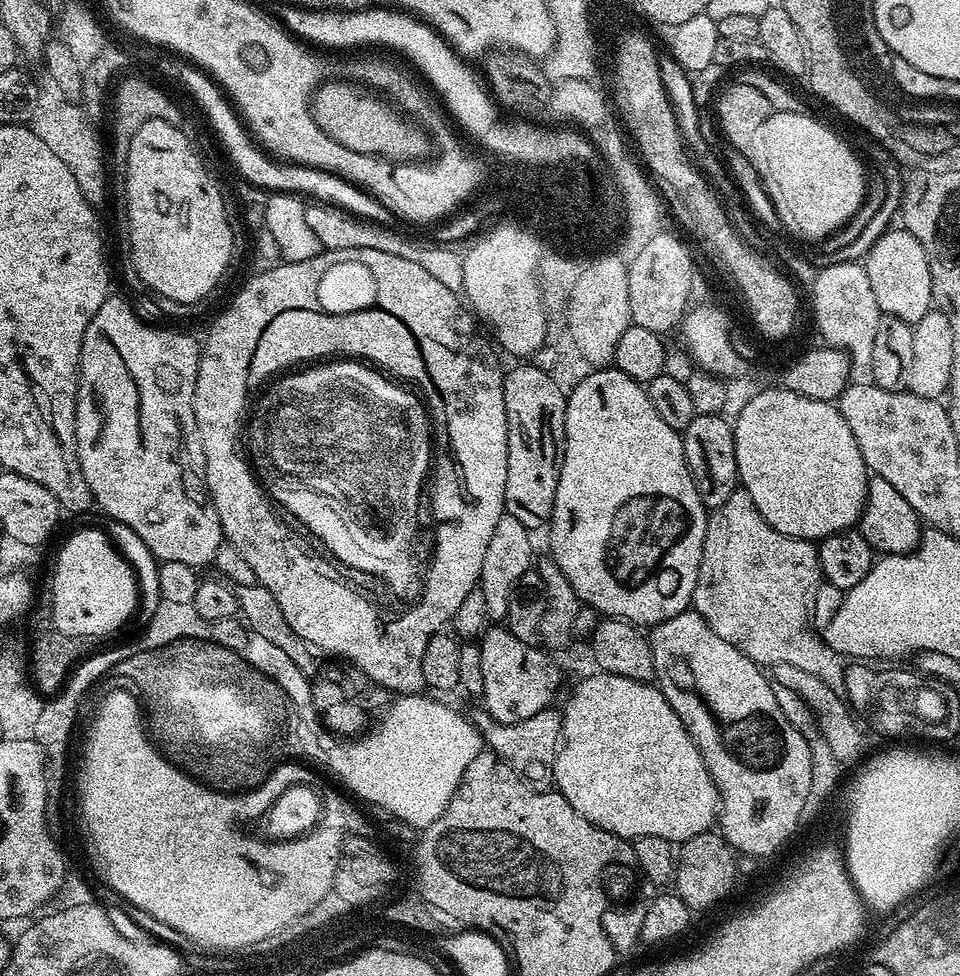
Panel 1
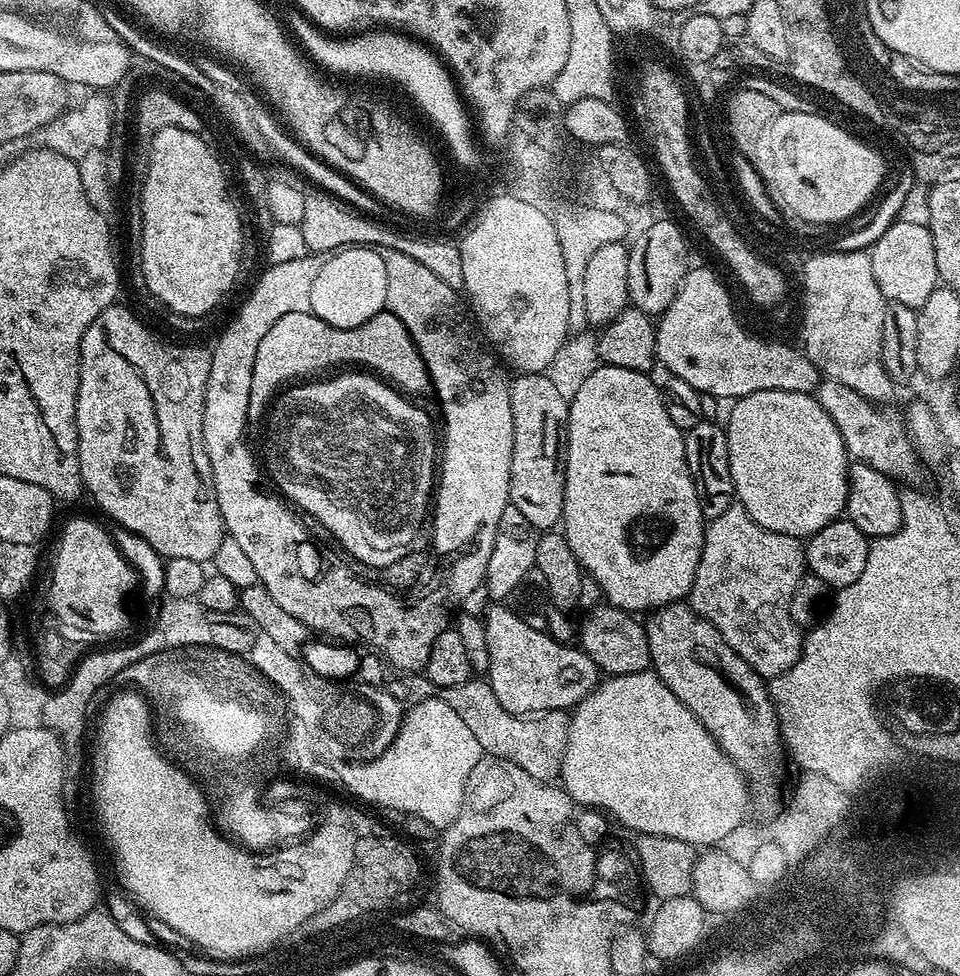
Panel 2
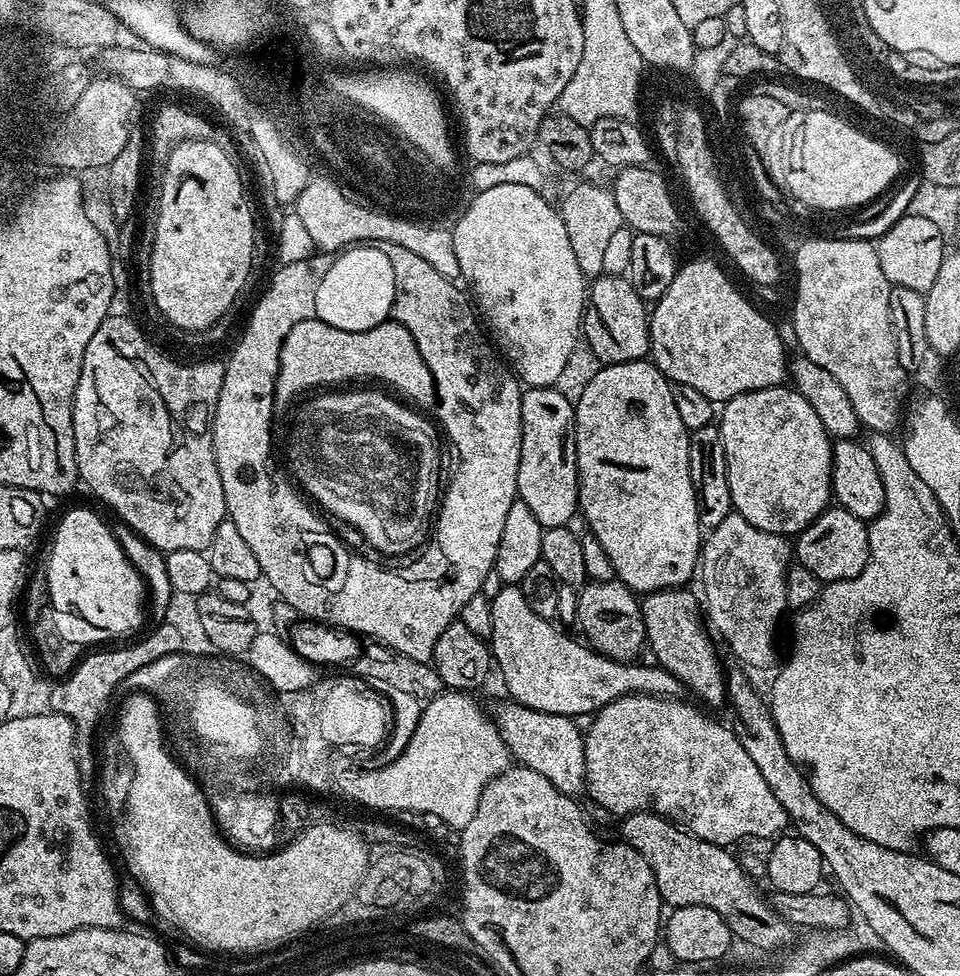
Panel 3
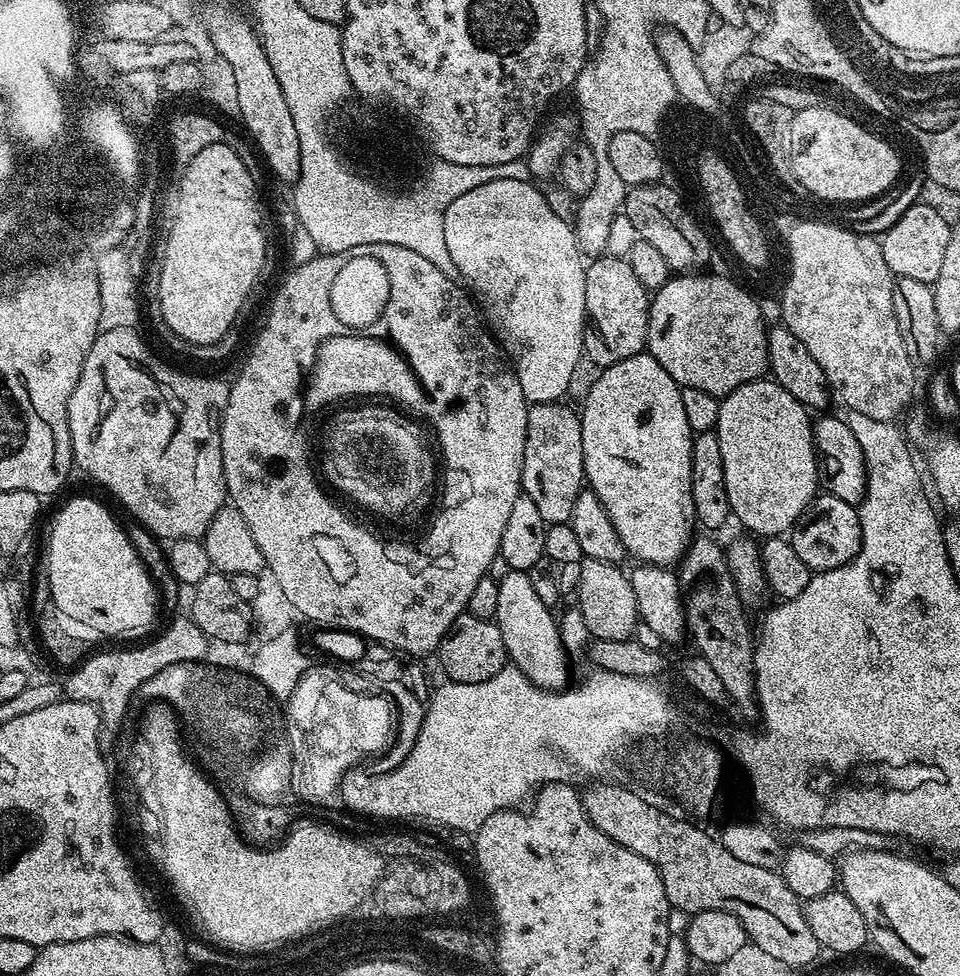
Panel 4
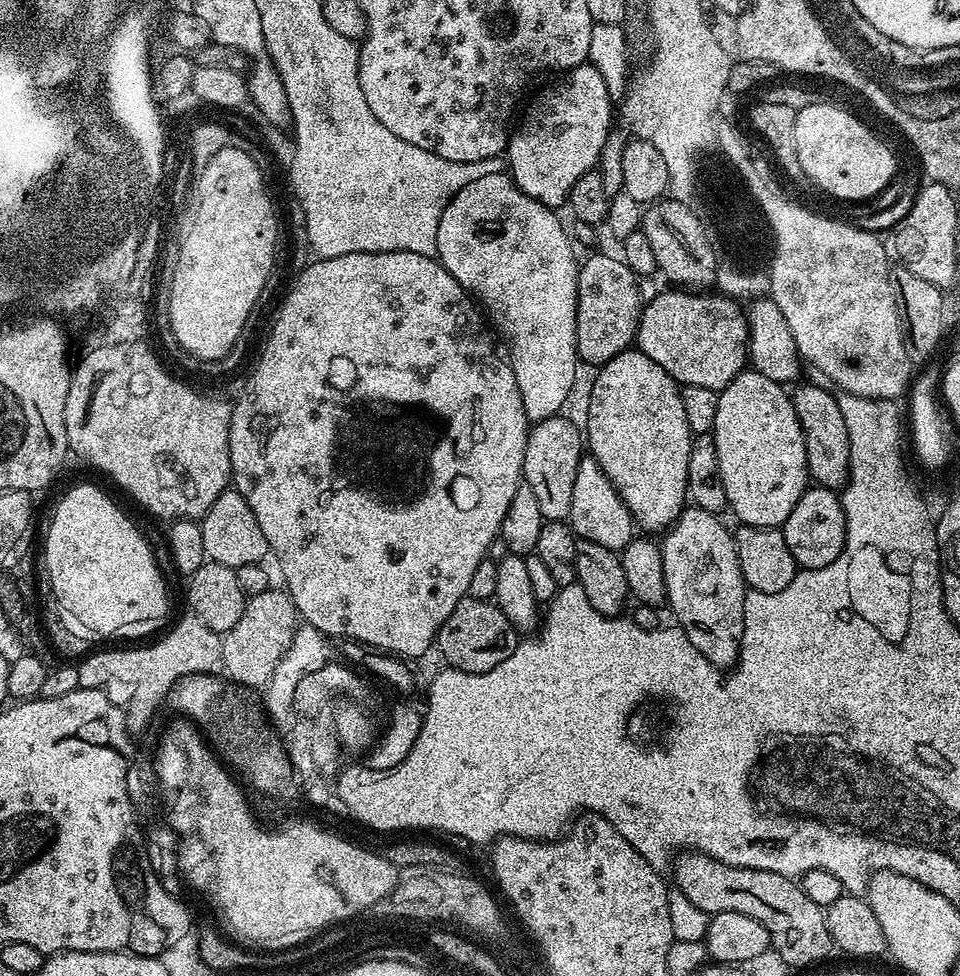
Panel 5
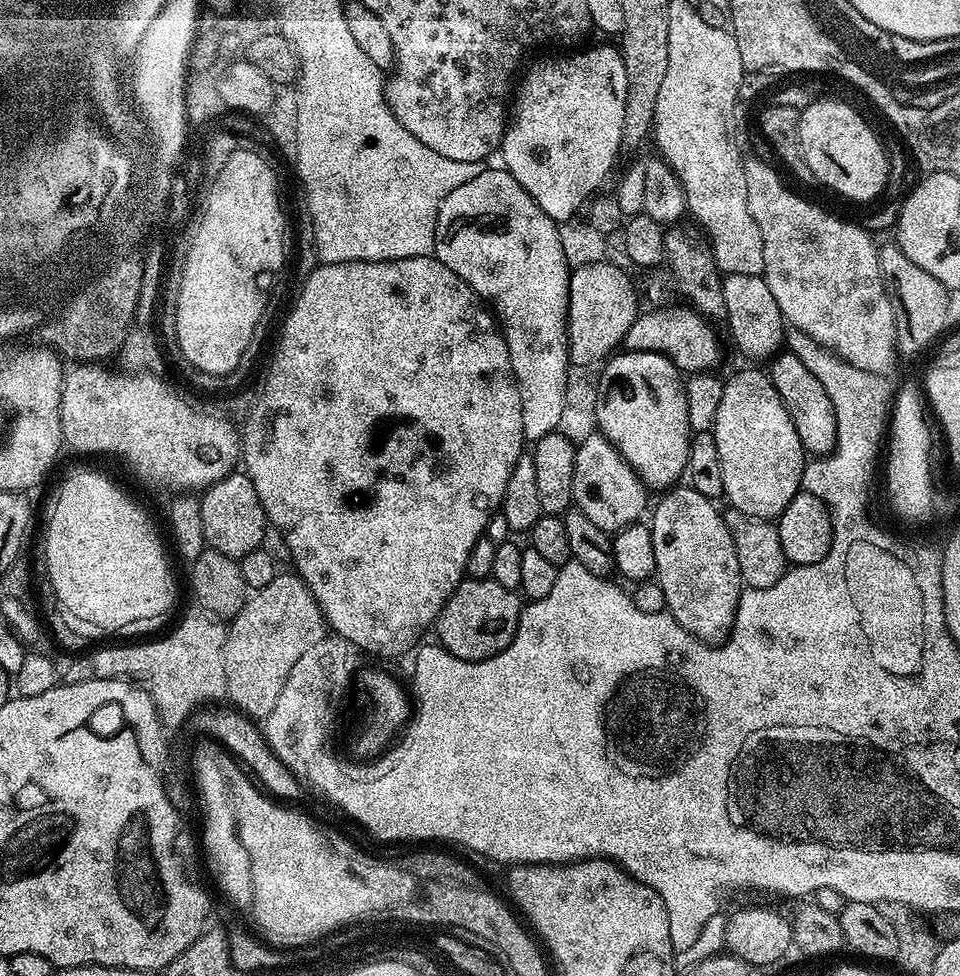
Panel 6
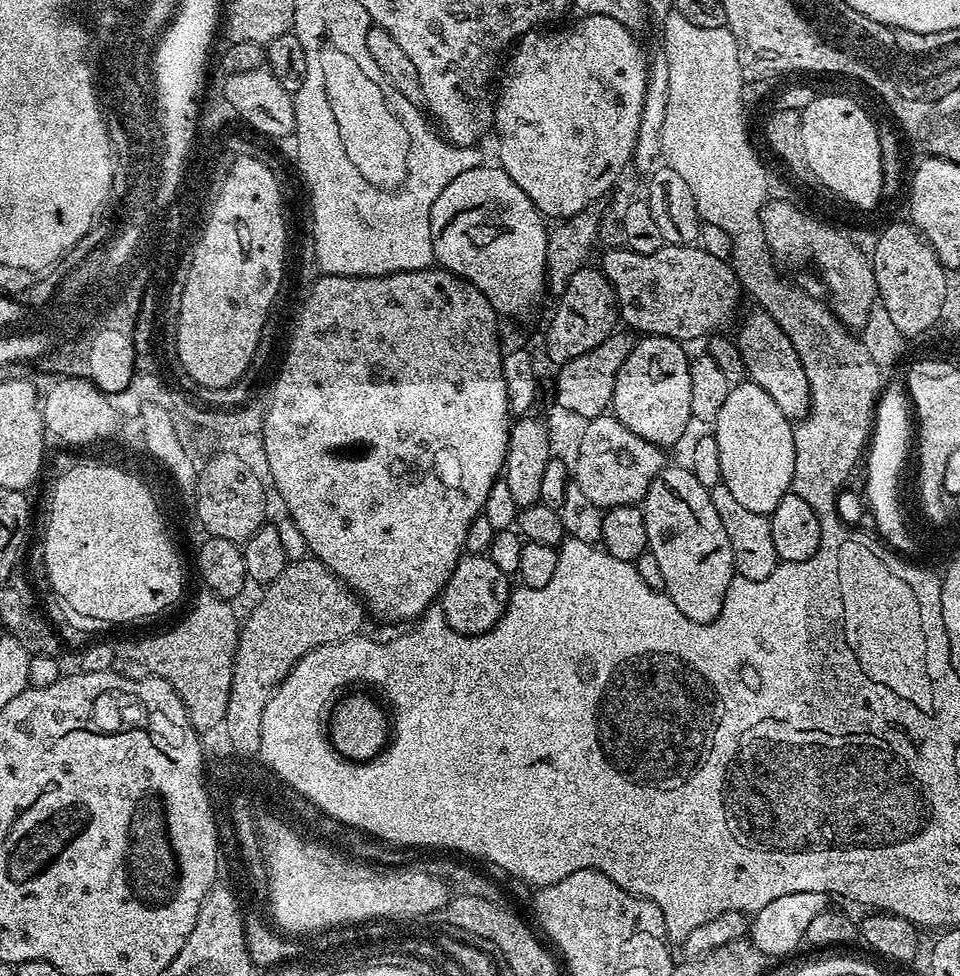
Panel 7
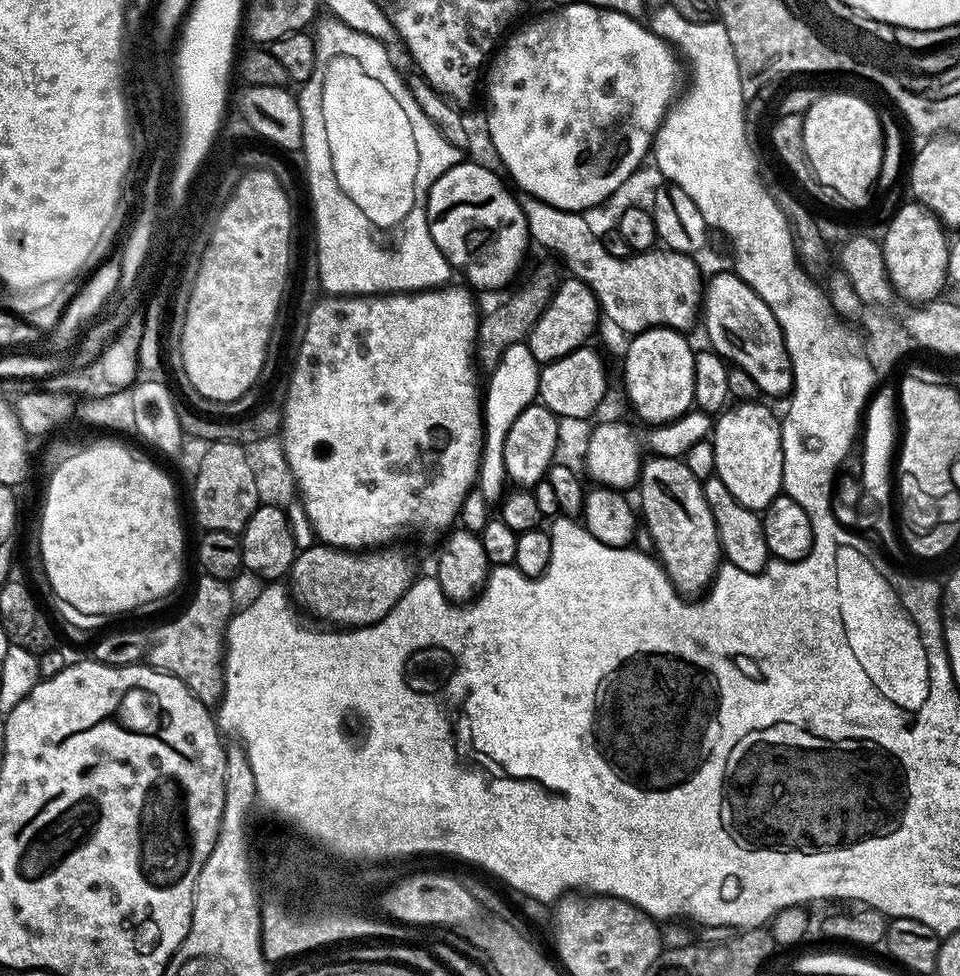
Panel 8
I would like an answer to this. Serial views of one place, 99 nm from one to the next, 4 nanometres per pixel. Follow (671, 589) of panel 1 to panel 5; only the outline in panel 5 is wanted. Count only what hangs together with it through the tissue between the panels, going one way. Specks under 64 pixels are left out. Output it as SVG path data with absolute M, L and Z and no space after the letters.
M629 350L618 354L597 371L594 390L586 405L589 415L588 428L586 424L587 451L608 475L622 502L629 508L632 519L648 534L660 534L671 528L686 507L686 466L690 466L690 446L694 433L686 422L686 413L682 411L680 389L681 385L645 352Z

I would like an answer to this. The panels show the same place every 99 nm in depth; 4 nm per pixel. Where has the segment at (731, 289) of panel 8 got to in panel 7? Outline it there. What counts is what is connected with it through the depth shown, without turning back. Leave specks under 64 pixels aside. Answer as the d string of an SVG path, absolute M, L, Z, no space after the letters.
M763 310L752 312L744 320L744 326L740 333L734 336L734 341L741 352L742 360L745 362L747 379L752 380L774 402L782 414L793 422L805 420L810 410L810 381L806 379L806 370L802 370L802 358L798 358L798 350L794 350L794 342L782 334L778 322L770 318L770 314Z

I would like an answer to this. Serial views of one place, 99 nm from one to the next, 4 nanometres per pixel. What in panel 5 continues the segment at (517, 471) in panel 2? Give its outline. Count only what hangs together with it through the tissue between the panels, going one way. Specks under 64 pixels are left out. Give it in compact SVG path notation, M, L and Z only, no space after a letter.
M557 414L537 420L529 427L526 454L524 455L523 483L534 490L538 507L545 520L568 520L573 501L574 478L577 477L578 464L586 452L586 440L582 428L567 415Z

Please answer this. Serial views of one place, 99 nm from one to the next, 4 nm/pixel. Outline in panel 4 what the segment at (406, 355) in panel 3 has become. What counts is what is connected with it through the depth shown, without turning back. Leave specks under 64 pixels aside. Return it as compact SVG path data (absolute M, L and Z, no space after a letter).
M341 334L320 344L304 388L305 411L312 412L354 396L384 396L404 405L411 415L435 417L436 405L425 394L404 356L391 343L364 335L368 334Z

